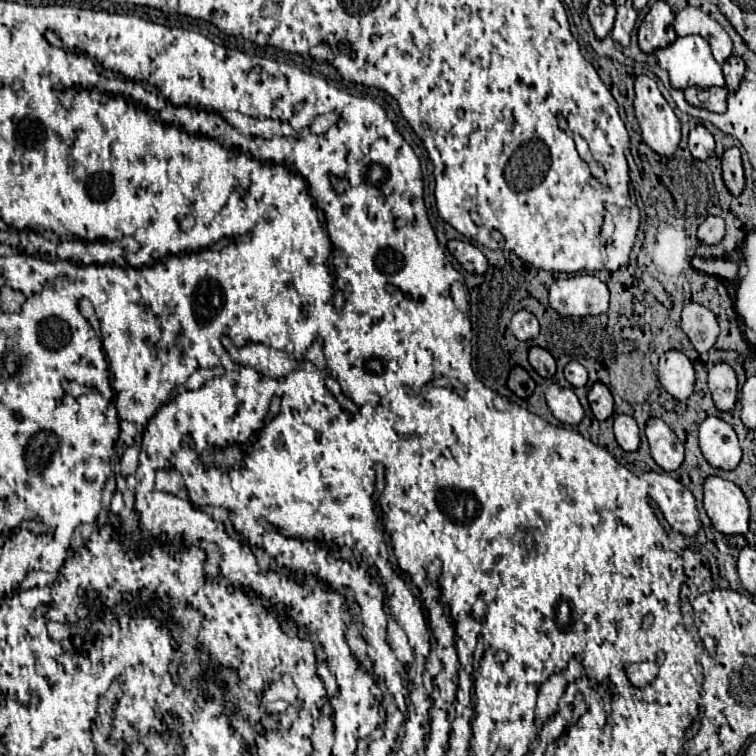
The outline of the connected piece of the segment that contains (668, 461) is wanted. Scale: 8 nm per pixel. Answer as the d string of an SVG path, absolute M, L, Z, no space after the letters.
M658 417L646 423L646 437L650 443L652 459L664 471L676 471L684 461L684 445L678 441L676 433Z

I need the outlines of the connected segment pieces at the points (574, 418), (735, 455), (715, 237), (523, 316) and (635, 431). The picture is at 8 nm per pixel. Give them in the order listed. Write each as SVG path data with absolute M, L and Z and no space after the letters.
M550 385L546 391L546 401L552 411L552 415L566 425L578 425L584 419L584 409L574 395L572 389L560 387L560 385Z
M706 417L700 423L700 449L712 467L724 471L736 469L742 457L734 429L720 417Z
M706 217L698 227L698 239L706 245L718 245L724 239L724 219L722 217Z
M520 309L518 313L514 313L512 323L510 323L510 329L512 329L512 333L514 333L520 341L534 339L534 337L540 333L538 319L536 319L530 311L526 311L526 309Z
M630 415L614 417L614 435L624 451L636 451L640 445L640 429Z

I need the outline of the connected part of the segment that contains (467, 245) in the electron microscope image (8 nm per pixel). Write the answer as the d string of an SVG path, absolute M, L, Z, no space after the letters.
M448 241L448 251L460 261L460 265L468 271L468 273L478 273L482 275L488 269L488 259L484 257L484 253L472 245L470 241Z

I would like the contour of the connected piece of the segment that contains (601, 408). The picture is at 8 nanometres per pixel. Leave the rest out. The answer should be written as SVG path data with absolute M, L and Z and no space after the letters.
M594 383L592 389L588 391L588 401L590 401L590 407L592 407L592 413L598 421L604 421L612 415L612 407L614 407L614 401L612 401L612 393L610 389L604 385L604 383Z

